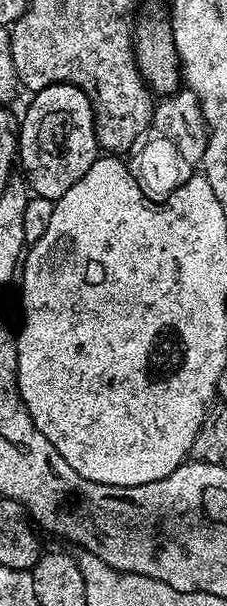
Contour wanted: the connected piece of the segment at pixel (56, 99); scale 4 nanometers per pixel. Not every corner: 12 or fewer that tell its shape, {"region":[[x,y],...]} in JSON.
{"region":[[33,95],[18,128],[29,189],[57,200],[100,157],[88,96]]}

